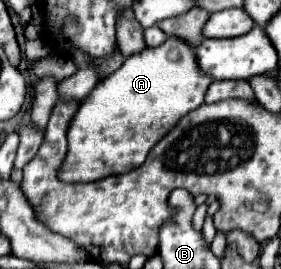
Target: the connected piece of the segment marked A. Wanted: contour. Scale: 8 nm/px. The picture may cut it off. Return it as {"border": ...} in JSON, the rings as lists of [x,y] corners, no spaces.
{"border":[[[168,38],[162,46],[144,48],[142,52],[128,56],[114,74],[102,78],[94,86],[72,116],[68,124],[68,152],[58,172],[60,180],[66,184],[96,182],[100,178],[138,168],[146,160],[150,148],[176,126],[178,118],[196,110],[204,102],[204,92],[210,82],[212,80],[208,80],[208,76],[200,76],[200,72],[196,72],[192,48],[188,48],[188,44],[180,44],[180,40]]]}

